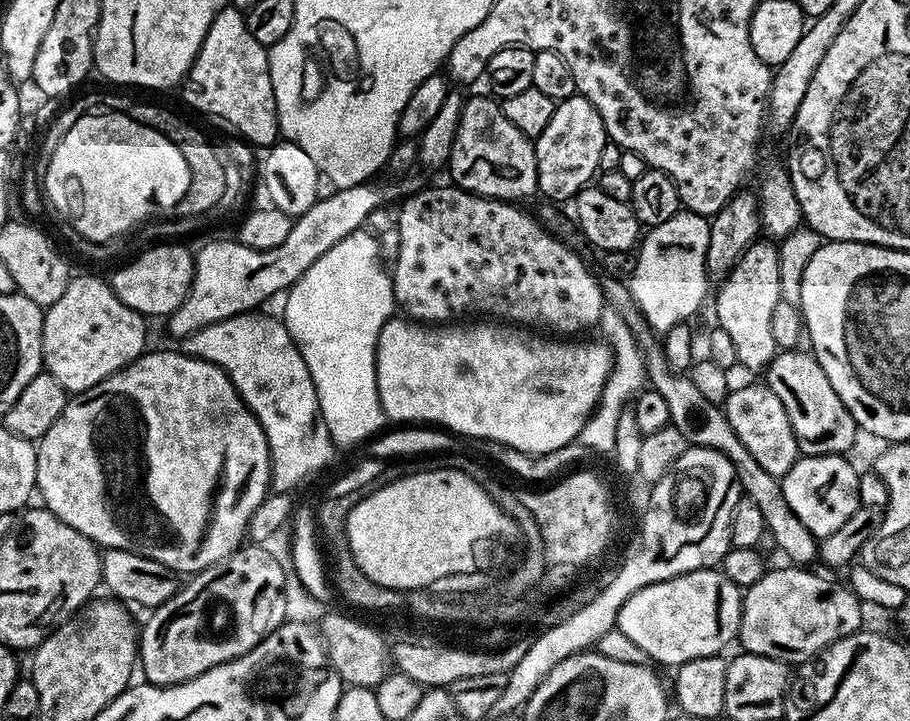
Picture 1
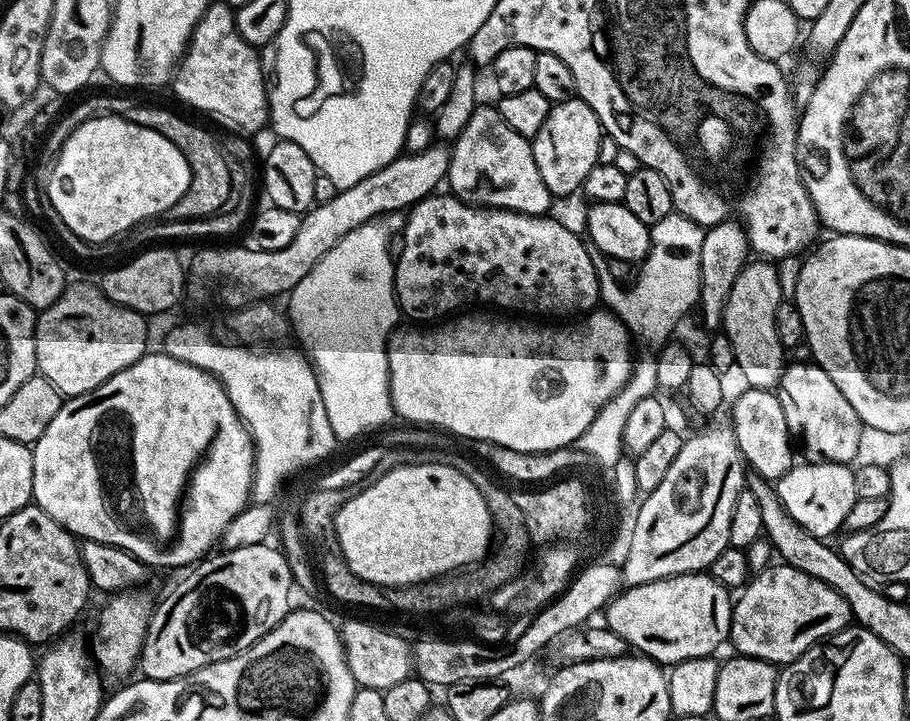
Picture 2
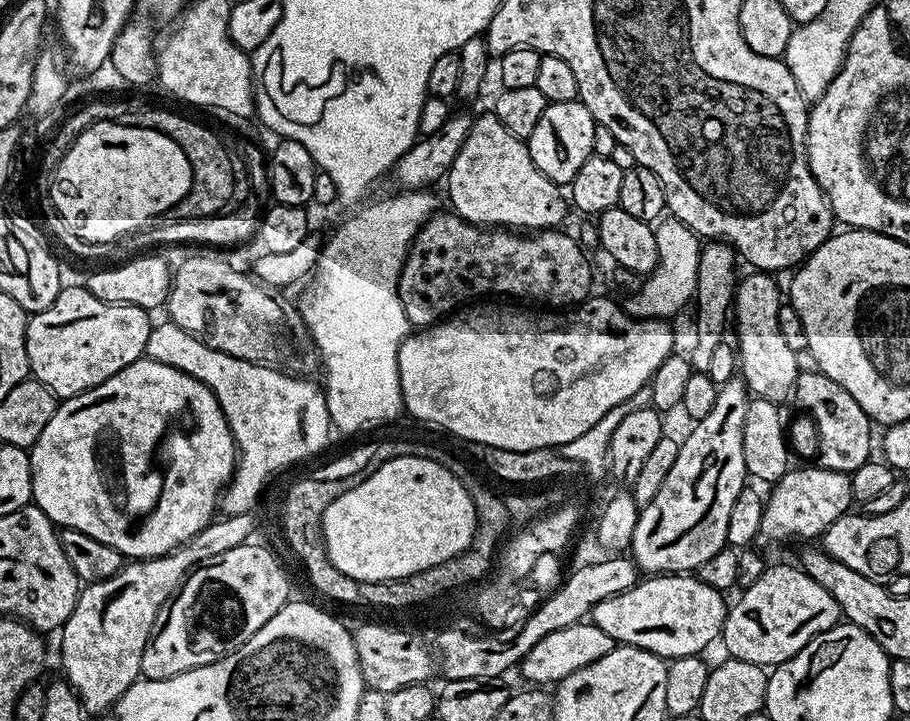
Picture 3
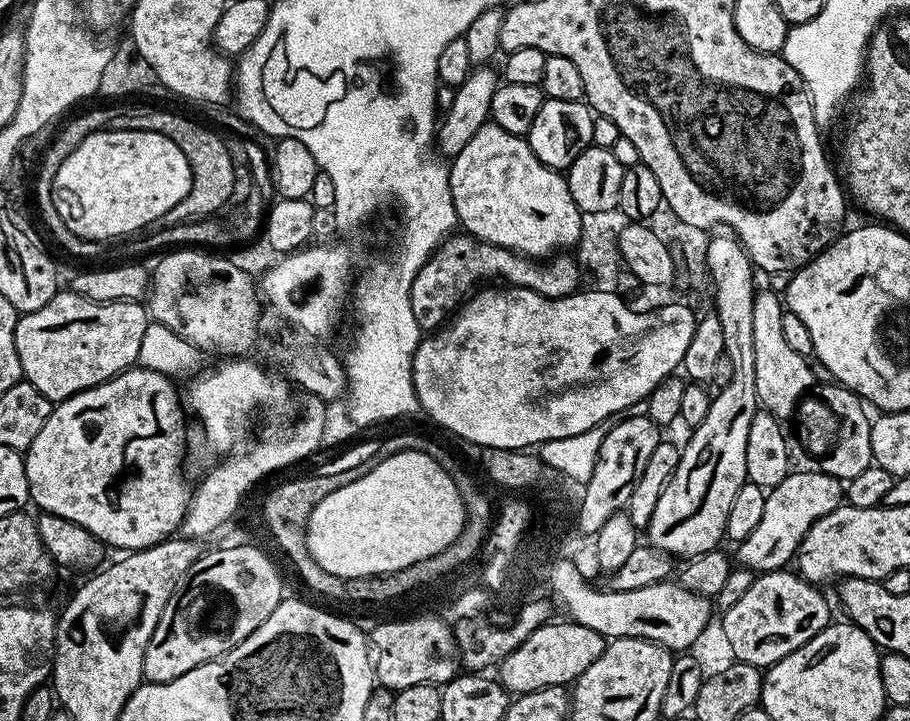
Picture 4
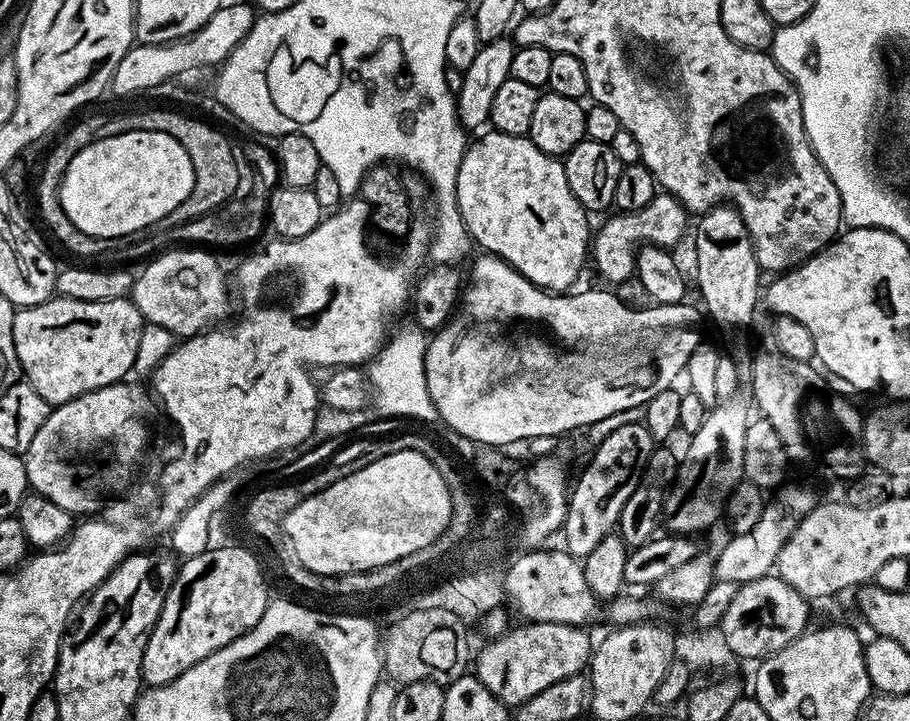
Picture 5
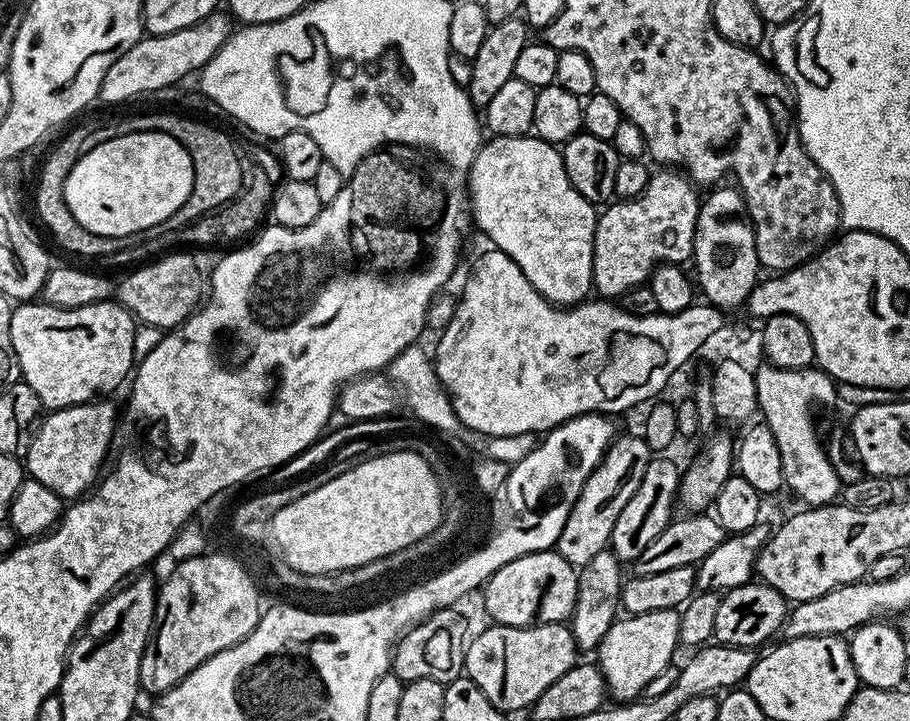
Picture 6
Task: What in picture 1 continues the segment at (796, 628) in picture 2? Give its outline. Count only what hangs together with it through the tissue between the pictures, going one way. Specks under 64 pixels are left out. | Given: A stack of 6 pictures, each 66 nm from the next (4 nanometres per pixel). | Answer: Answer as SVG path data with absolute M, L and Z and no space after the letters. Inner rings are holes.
M784 566L765 571L754 586L746 589L740 605L739 647L799 666L817 656L823 648L861 631L862 601L843 583L835 584L804 566Z

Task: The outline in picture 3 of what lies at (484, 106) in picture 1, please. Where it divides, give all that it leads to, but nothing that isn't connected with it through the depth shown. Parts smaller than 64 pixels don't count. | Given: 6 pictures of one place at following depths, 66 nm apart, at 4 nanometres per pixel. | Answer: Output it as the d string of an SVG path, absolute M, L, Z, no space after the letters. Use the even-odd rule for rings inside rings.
M495 114L477 115L473 119L466 142L462 142L462 150L458 150L458 158L454 158L454 166L446 177L447 184L451 211L469 224L507 226L512 230L556 230L563 225L560 223L564 220L566 196L560 193L563 192L561 185L539 172L528 153L527 143L510 134L510 130L498 122Z

